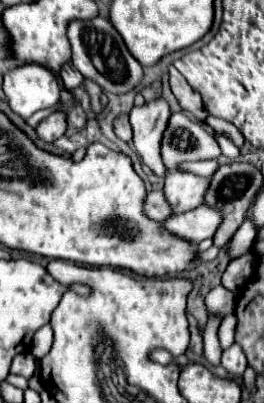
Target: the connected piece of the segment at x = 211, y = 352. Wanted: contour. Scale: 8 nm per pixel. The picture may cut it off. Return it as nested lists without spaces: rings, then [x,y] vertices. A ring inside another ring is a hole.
[[[210,317],[204,329],[204,357],[210,365],[220,365],[220,355],[222,355],[222,349],[218,345],[218,335],[216,335],[218,323],[220,323],[218,319]]]

